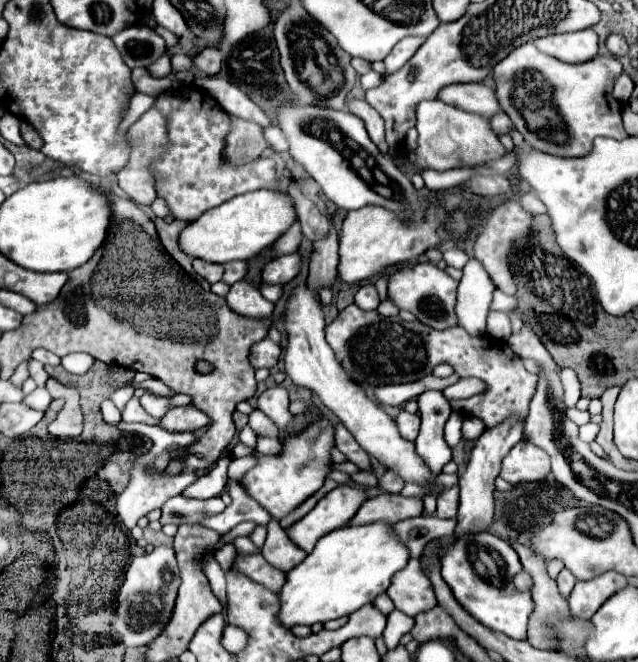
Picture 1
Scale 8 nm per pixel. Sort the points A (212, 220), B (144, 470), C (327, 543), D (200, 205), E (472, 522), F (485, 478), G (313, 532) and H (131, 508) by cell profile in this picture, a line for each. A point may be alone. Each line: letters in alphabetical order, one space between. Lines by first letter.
A
B H
C
D
E F
G

